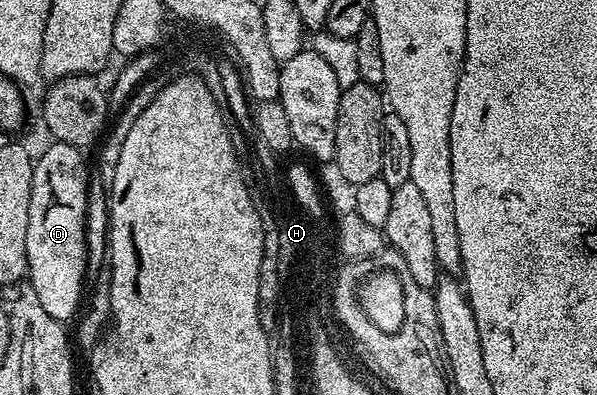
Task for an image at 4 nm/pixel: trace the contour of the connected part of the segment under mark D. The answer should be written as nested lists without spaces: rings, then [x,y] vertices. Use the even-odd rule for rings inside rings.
[[[57,140],[51,144],[41,157],[35,158],[32,167],[32,190],[26,223],[26,281],[34,295],[38,295],[38,303],[42,303],[46,315],[68,323],[81,308],[80,296],[84,293],[84,277],[88,273],[84,218],[88,215],[90,173],[84,170],[85,154],[81,150]]]

